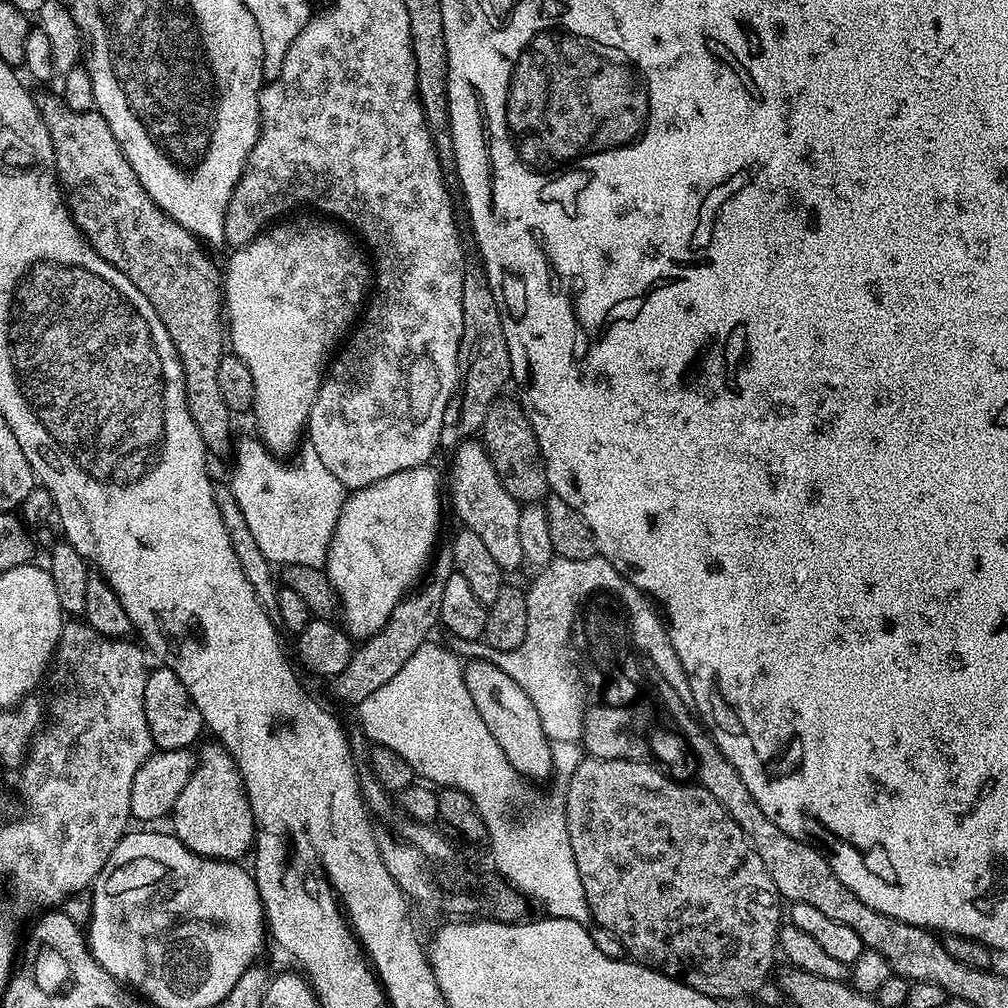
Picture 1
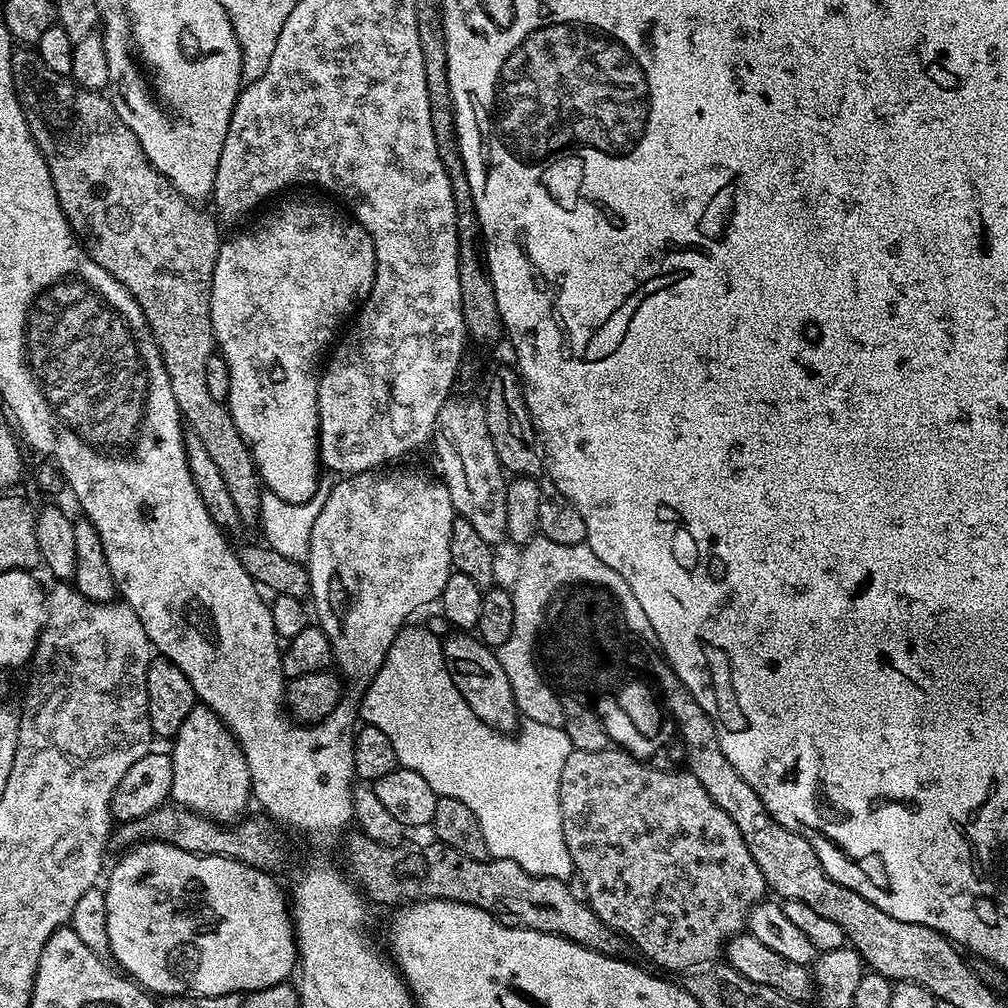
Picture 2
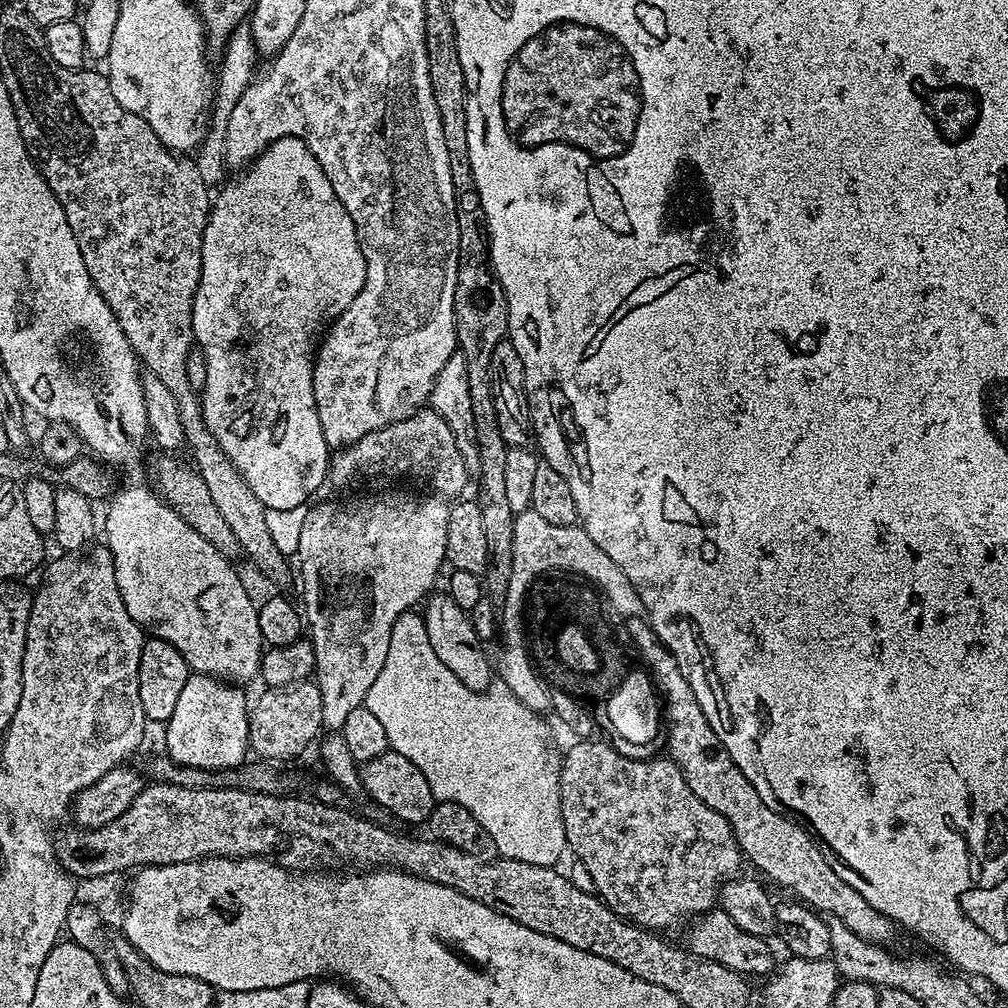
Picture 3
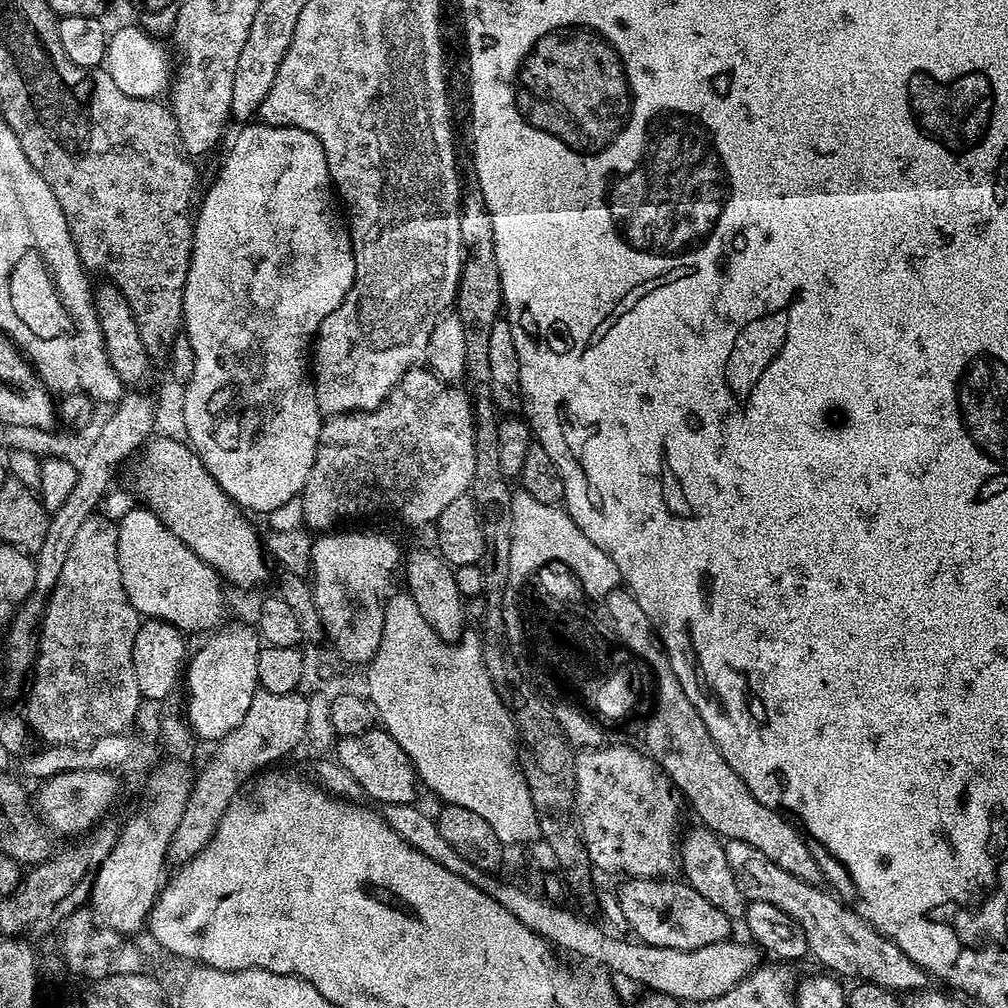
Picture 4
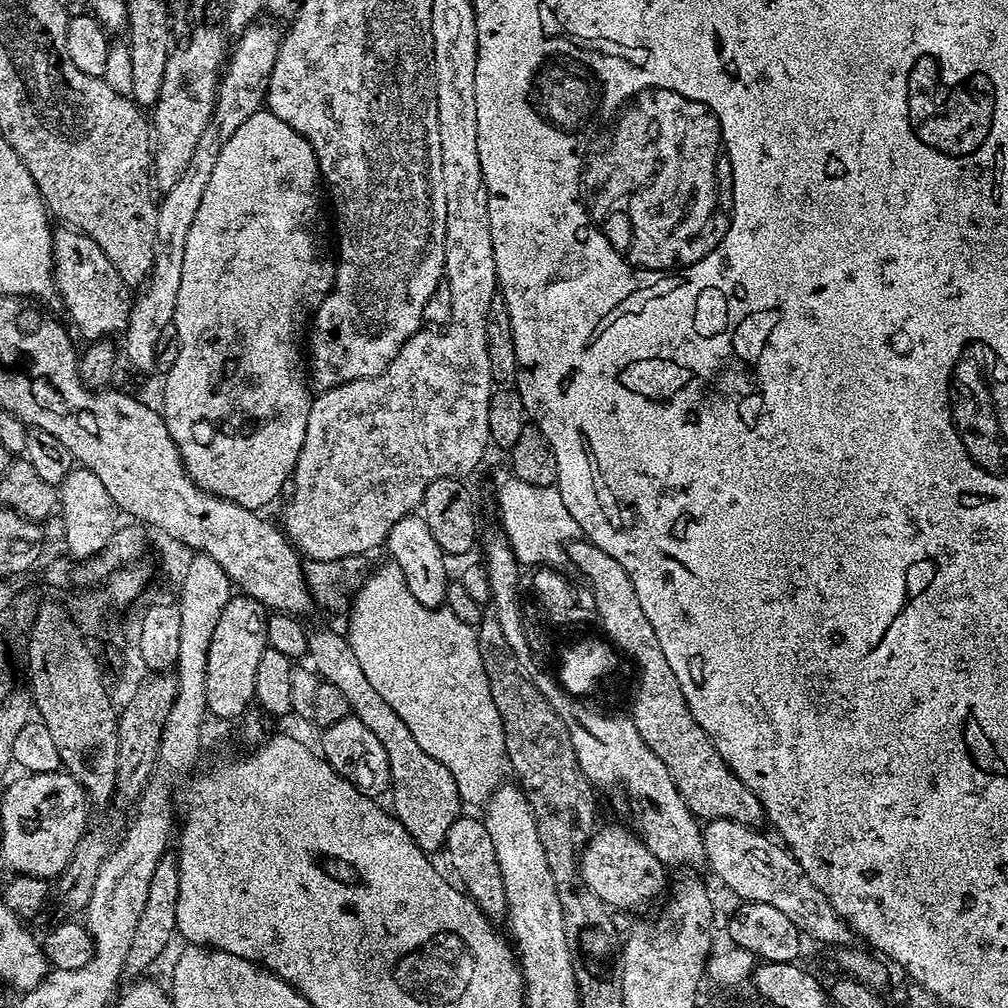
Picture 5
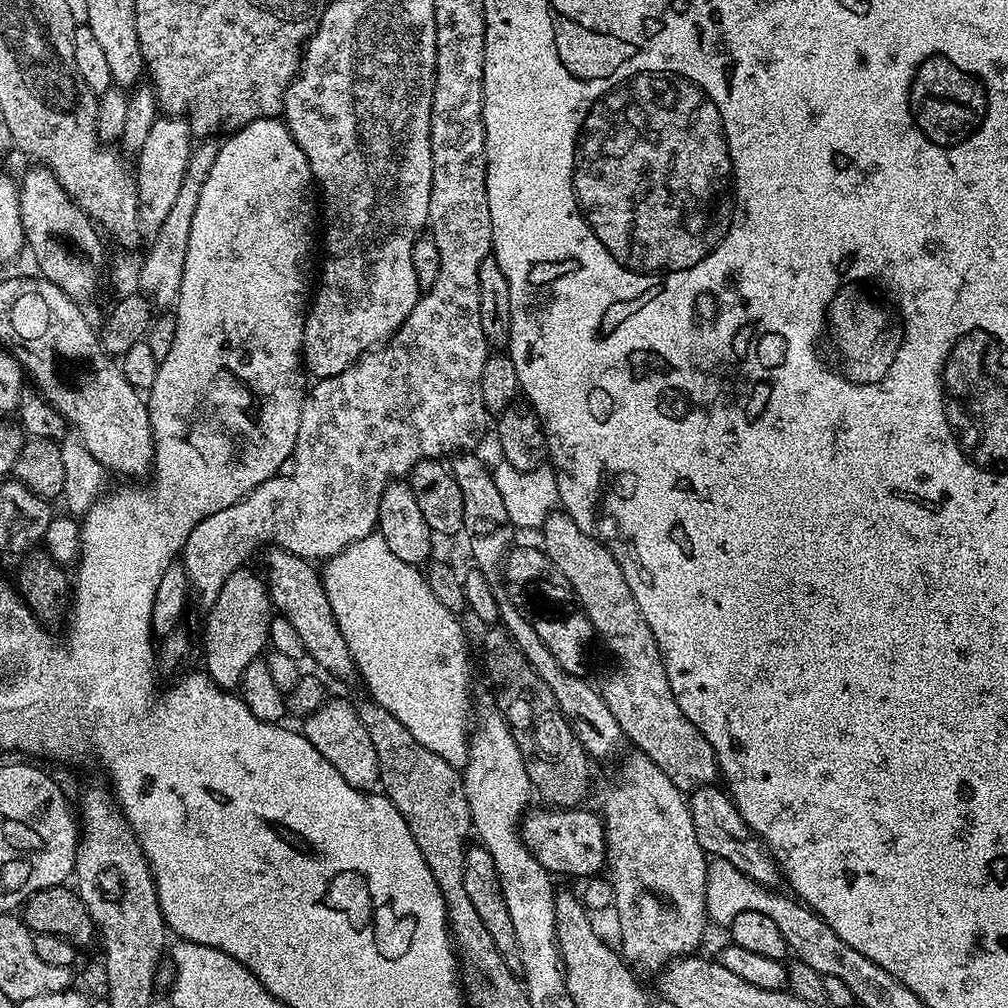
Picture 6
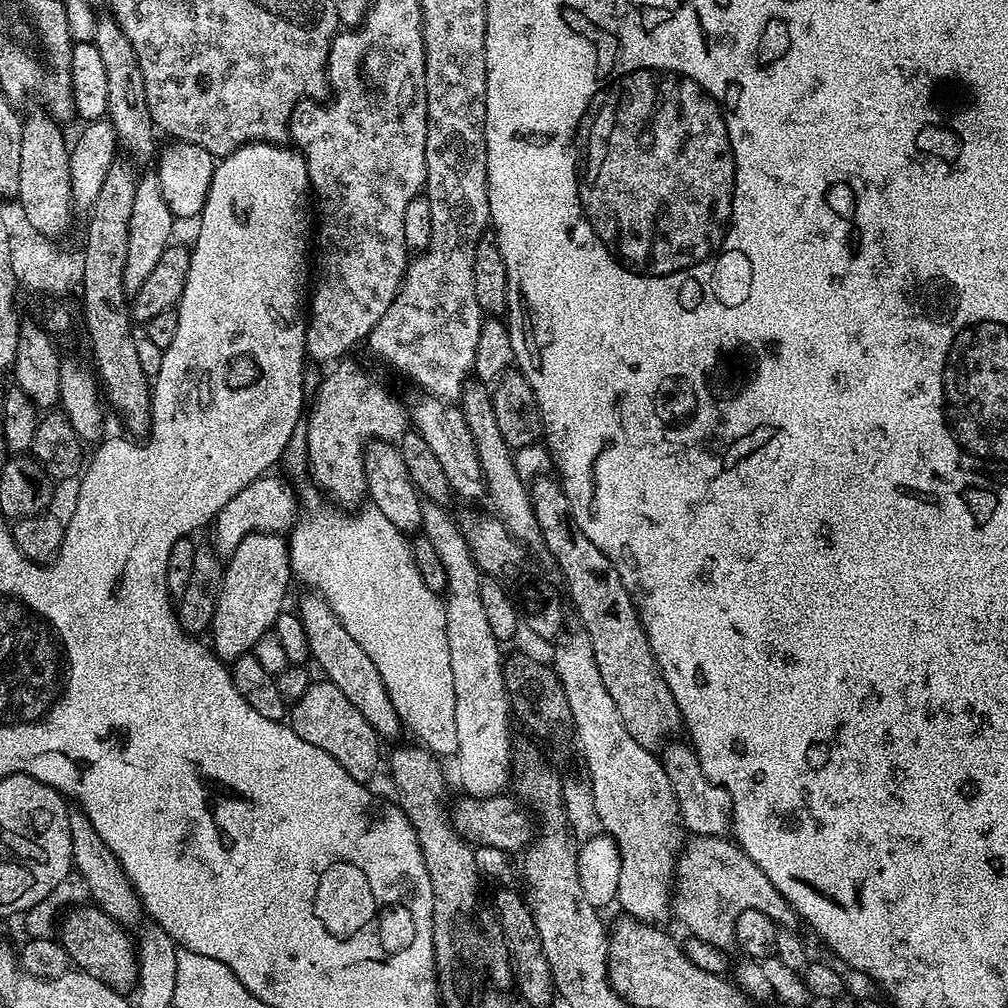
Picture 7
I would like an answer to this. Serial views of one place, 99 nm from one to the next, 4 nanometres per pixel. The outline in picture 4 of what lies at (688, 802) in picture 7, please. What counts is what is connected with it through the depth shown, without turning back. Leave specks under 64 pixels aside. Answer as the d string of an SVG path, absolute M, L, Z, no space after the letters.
M729 840L724 844L724 853L747 895L752 900L770 902L794 918L806 934L809 953L813 957L816 955L817 962L825 964L829 973L840 978L849 976L852 982L877 984L897 994L929 987L928 973L908 958L895 942L867 924L839 895L827 896L823 887L808 884L802 878L782 870L782 866L770 862L762 850L754 850L754 846L746 842Z

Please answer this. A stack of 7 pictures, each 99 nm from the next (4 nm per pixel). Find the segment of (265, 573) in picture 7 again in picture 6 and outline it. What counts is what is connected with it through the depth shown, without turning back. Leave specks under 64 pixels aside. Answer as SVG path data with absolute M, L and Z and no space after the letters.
M248 566L236 568L234 574L226 578L226 586L218 590L218 598L207 609L203 667L207 676L220 688L239 689L246 666L261 659L263 652L260 651L269 647L268 631L274 615L272 596L268 592L265 577L257 572L251 572Z

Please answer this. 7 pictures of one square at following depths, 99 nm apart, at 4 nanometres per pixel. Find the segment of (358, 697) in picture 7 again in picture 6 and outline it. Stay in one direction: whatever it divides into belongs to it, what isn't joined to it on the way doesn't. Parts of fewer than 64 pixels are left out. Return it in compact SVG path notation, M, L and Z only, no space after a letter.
M279 546L267 549L264 556L264 568L268 592L272 596L272 607L279 615L294 626L294 631L302 638L305 653L320 668L325 668L332 676L344 680L357 671L356 664L350 654L350 646L346 646L346 638L342 638L342 630L338 630L338 622L334 618L334 610L330 606L330 598L326 598L326 590L317 565L301 556L295 556Z

